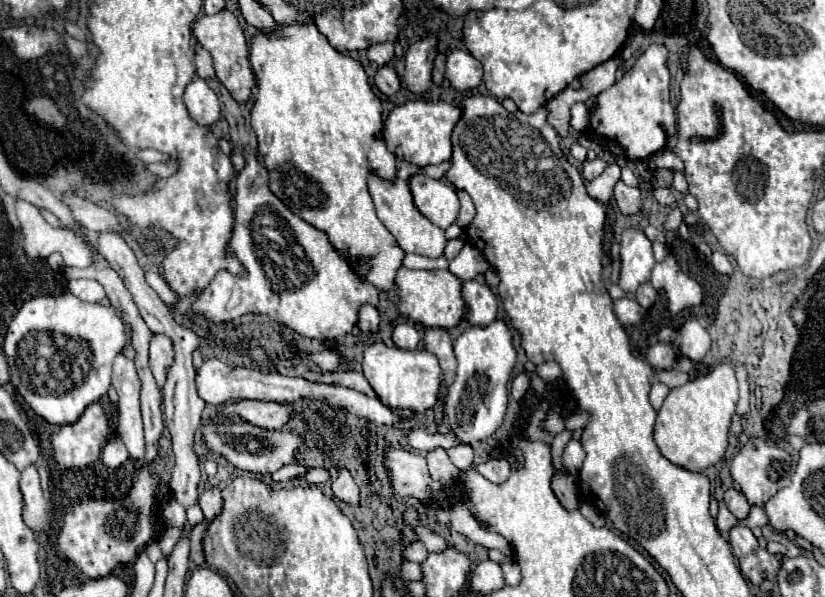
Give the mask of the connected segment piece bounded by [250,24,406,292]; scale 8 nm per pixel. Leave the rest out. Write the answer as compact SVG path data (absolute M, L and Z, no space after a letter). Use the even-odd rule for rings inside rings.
M314 24L280 26L272 36L260 32L252 38L250 64L256 74L252 128L258 136L258 150L264 158L264 166L270 172L270 190L292 212L326 232L336 250L356 262L368 264L368 282L372 282L380 292L392 292L396 288L396 272L402 266L406 252L396 244L394 236L376 216L368 192L368 174L394 182L398 168L396 156L376 138L376 132L382 128L382 104L368 84L364 68L354 58L336 52Z

